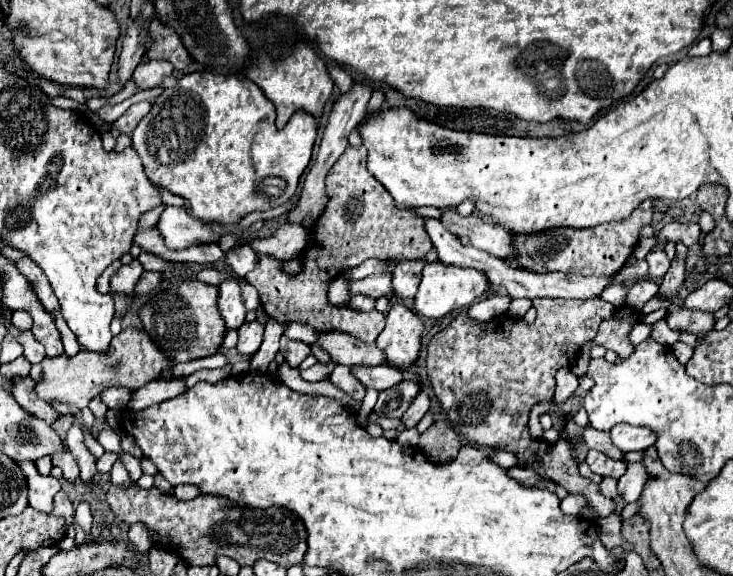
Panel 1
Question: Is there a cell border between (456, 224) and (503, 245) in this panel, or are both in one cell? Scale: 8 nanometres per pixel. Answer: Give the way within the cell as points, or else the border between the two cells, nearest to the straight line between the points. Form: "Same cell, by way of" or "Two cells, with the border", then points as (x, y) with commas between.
Same cell, by way of (480, 230)

